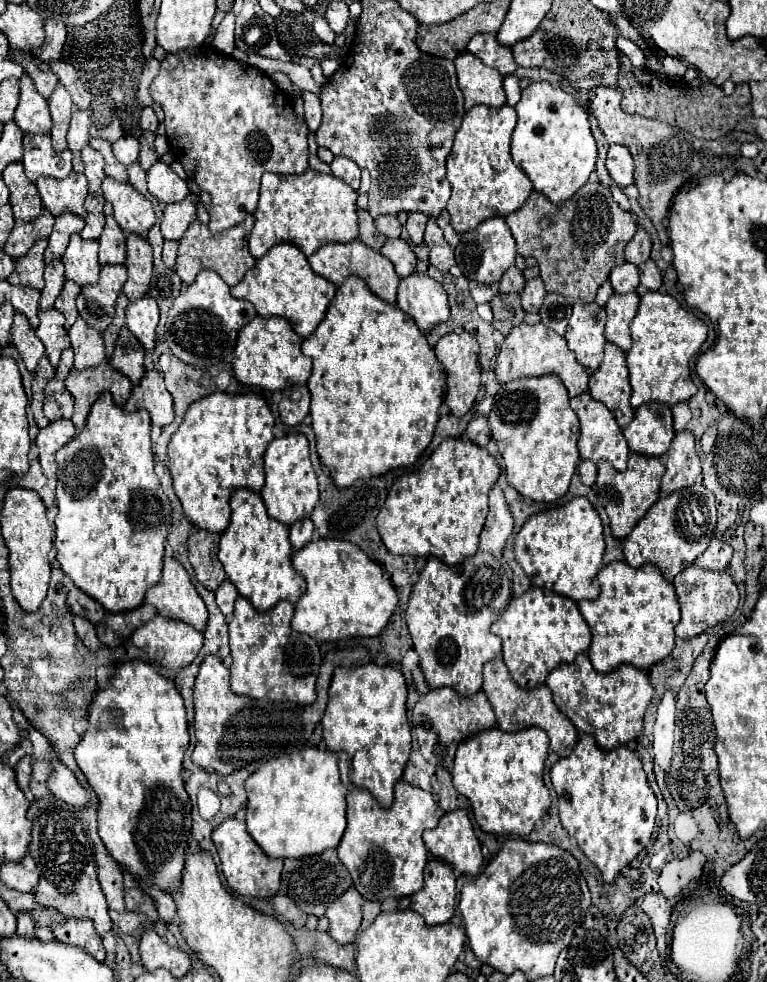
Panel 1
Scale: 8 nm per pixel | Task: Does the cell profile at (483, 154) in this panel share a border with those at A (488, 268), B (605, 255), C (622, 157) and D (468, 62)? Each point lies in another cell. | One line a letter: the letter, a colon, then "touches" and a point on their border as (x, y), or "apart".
A: touches (481, 222)
B: touches (521, 205)
C: apart
D: touches (486, 105)

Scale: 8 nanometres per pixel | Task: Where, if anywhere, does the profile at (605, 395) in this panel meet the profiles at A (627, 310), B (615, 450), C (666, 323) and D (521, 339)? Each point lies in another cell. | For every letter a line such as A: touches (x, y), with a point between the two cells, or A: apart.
A: touches (617, 346)
B: touches (607, 408)
C: touches (629, 382)
D: touches (588, 382)

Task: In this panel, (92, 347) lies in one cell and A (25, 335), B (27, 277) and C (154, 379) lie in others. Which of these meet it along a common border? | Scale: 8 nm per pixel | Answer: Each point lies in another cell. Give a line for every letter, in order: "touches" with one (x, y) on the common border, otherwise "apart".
A: apart
B: apart
C: apart

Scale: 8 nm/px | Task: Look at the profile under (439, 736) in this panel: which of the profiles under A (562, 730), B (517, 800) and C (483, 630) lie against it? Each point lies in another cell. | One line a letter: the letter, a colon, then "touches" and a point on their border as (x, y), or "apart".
A: touches (491, 705)
B: touches (466, 738)
C: touches (456, 690)

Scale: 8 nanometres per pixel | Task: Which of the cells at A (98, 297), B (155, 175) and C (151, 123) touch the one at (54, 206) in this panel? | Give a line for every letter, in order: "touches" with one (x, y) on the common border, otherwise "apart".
A: apart
B: apart
C: apart

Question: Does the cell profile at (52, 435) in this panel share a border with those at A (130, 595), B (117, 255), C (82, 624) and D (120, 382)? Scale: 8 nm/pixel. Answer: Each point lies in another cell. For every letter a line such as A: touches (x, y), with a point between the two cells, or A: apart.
A: touches (57, 451)
B: apart
C: apart
D: touches (73, 424)

